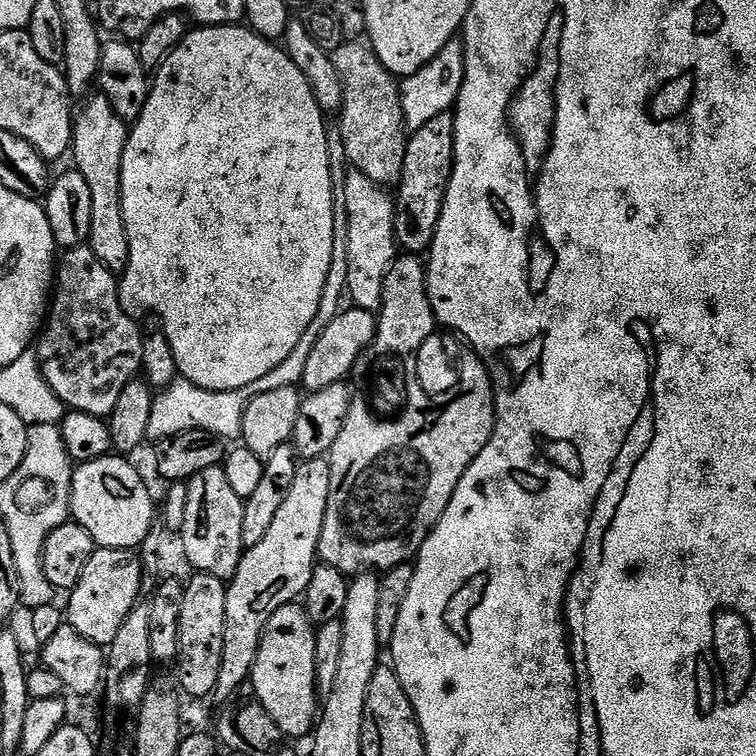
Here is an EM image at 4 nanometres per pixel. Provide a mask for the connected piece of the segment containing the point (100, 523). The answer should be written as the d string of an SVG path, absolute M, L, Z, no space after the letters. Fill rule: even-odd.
M109 454L94 462L79 465L72 473L72 510L71 519L81 524L96 543L97 548L126 548L136 550L143 545L146 537L154 530L158 520L158 504L152 501L152 492L140 472L131 464L131 459L120 454Z

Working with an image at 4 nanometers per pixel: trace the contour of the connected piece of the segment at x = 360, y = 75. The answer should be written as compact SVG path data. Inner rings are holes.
M346 42L337 52L331 53L331 58L338 70L338 78L342 82L344 91L344 106L342 115L339 117L341 118L340 132L344 135L344 152L352 163L351 167L357 172L366 174L366 178L370 178L381 186L399 185L410 132L404 122L400 84L397 77L388 72L386 66L382 66L376 53L364 42Z

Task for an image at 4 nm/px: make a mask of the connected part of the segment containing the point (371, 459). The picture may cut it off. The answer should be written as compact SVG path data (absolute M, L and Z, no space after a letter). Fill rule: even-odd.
M416 254L397 255L396 261L390 266L386 274L386 282L382 290L382 302L378 319L376 321L376 337L372 344L364 351L363 356L357 362L354 369L354 395L352 405L346 414L346 422L342 426L342 434L338 434L338 442L334 442L330 453L330 498L326 502L326 514L322 522L322 534L318 542L318 556L323 563L334 566L334 570L343 572L351 578L361 572L369 570L387 570L398 568L401 564L415 561L420 555L420 547L426 542L426 538L434 530L434 526L446 514L446 506L450 506L450 498L454 498L454 490L458 490L458 482L466 474L468 467L482 454L484 447L490 442L490 438L496 429L496 394L492 390L492 377L484 366L484 361L461 342L459 346L450 346L446 352L446 358L450 362L450 368L454 370L454 384L444 392L430 392L422 378L420 378L420 354L426 338L438 331L436 315L430 306L428 297L428 269L425 261Z

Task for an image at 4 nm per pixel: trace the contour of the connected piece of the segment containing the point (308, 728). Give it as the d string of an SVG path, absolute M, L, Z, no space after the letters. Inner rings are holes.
M293 602L282 606L270 618L267 631L260 638L258 658L253 664L250 687L256 691L255 699L264 707L266 714L278 722L281 737L313 735L318 723L318 693L316 691L316 675L314 674L314 646L316 645L317 629L307 612L299 603Z

